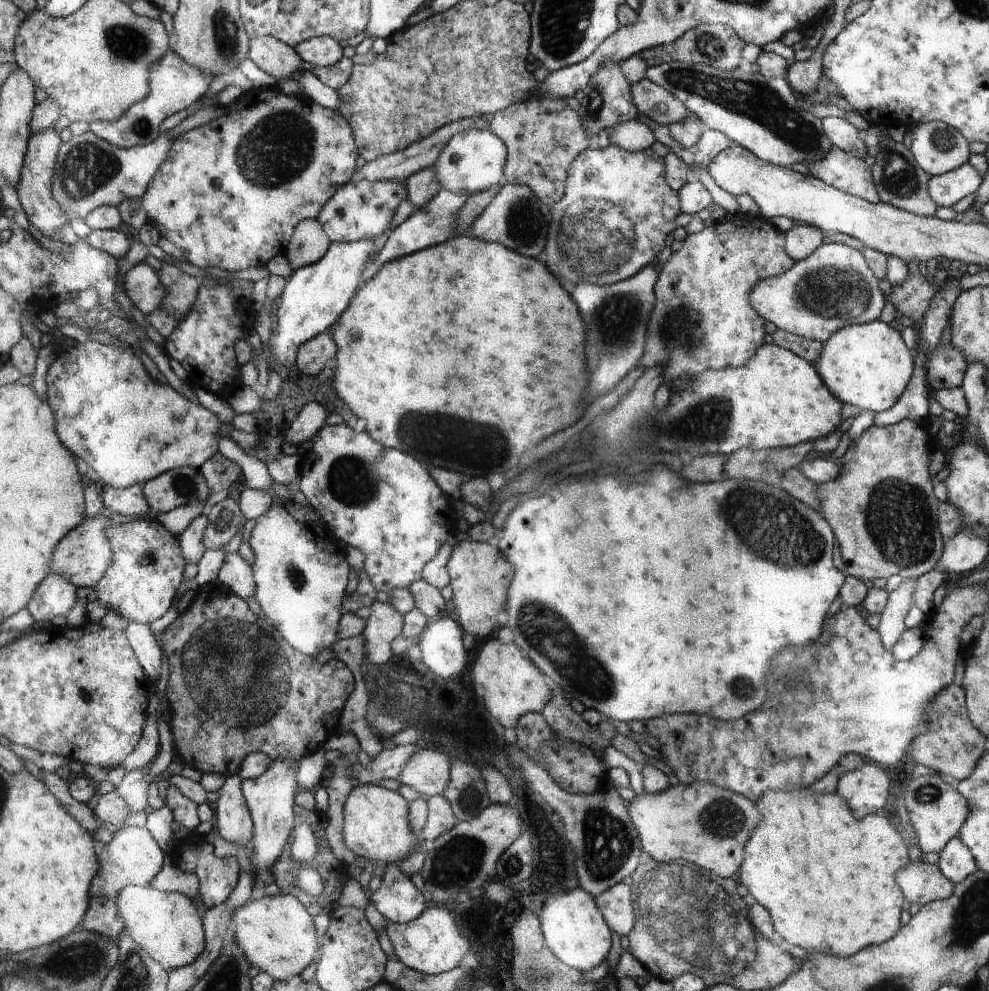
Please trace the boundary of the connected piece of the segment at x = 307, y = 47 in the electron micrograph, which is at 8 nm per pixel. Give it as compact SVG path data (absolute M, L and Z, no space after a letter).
M328 35L312 37L294 47L303 62L310 62L314 67L335 65L343 56L343 48L338 41Z

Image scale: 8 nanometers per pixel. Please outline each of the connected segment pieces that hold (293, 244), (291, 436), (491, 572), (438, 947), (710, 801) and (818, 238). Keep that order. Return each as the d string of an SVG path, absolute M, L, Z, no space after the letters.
M304 219L294 230L294 236L287 246L286 258L290 268L298 270L319 261L328 250L331 240L317 219Z
M319 402L306 403L298 413L296 420L285 432L282 441L300 445L311 438L326 424L329 412Z
M464 540L452 547L446 568L449 584L453 588L452 600L459 610L456 618L464 632L470 632L479 642L495 636L504 625L504 612L508 606L508 590L514 578L514 567L498 546L484 541Z
M428 908L415 921L408 924L387 922L384 928L400 961L425 975L439 975L455 969L468 952L468 940L458 934L454 918L444 908Z
M693 782L690 785L679 783L669 785L665 791L649 793L644 791L627 803L631 821L638 831L643 852L661 863L672 861L688 861L704 867L722 878L734 877L742 860L744 860L744 846L760 822L760 812L756 810L754 802L735 792L724 790L711 782Z
M795 223L794 226L785 232L786 249L796 261L805 259L812 254L824 240L825 234L820 229L806 223Z

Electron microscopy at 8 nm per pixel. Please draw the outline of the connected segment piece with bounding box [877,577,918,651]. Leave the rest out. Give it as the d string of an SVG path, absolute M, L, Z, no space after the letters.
M918 578L904 579L896 590L889 592L886 606L881 612L877 628L882 644L890 651L905 631L904 617L914 606L915 586Z

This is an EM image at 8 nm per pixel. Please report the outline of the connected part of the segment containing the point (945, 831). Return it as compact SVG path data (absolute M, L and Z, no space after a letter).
M938 773L912 778L910 784L906 784L903 790L904 802L917 840L917 847L923 853L939 853L951 838L959 836L960 829L969 813L966 799L946 783Z

